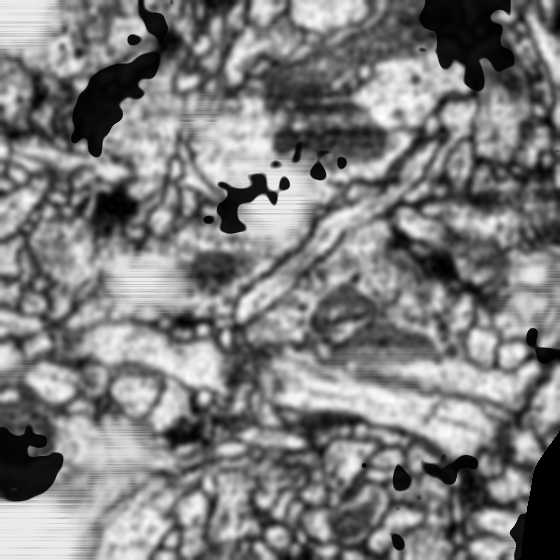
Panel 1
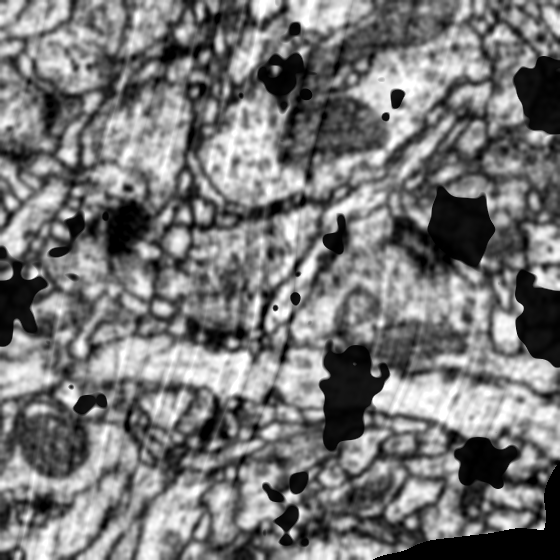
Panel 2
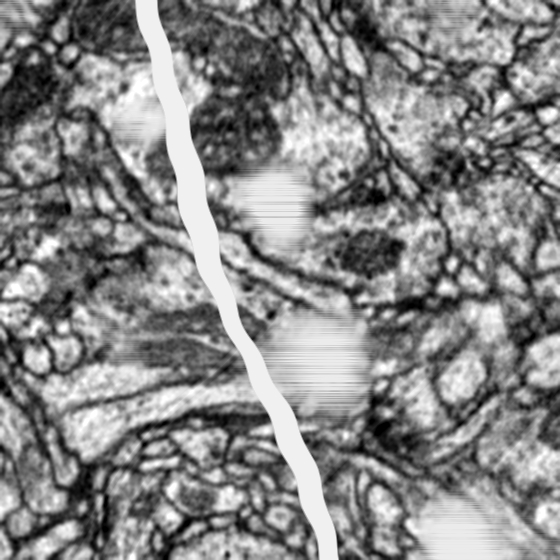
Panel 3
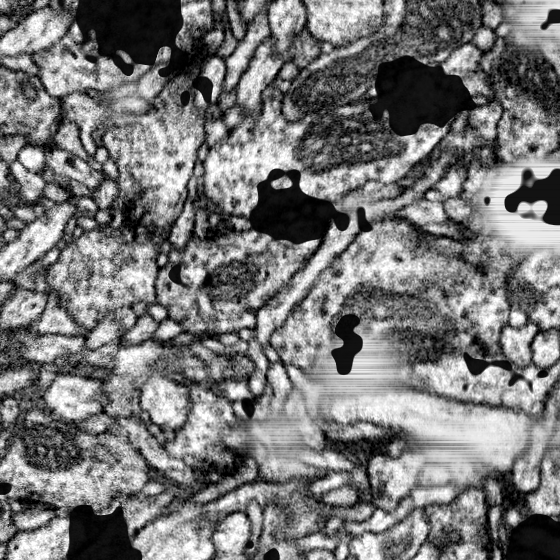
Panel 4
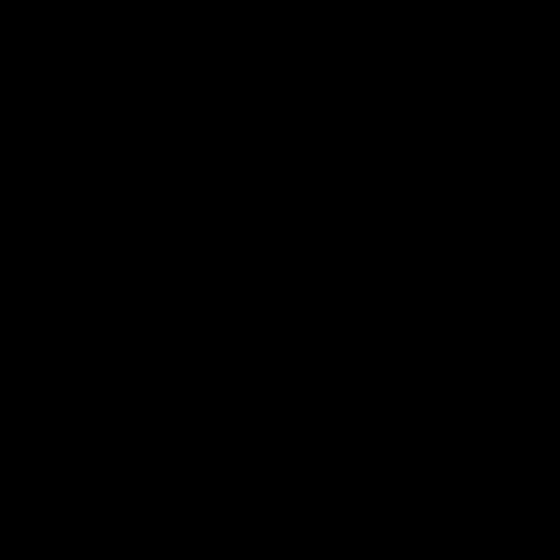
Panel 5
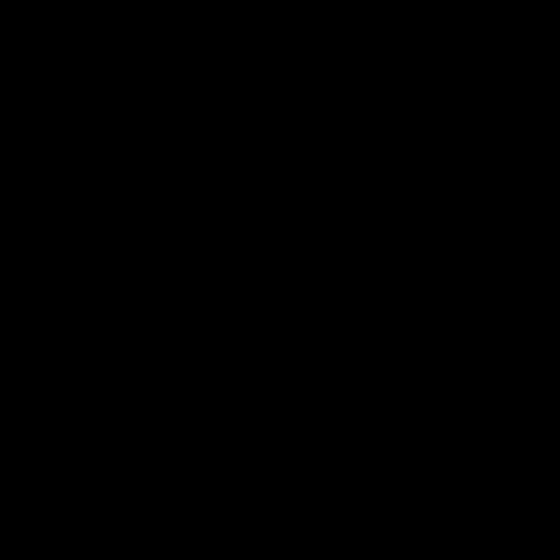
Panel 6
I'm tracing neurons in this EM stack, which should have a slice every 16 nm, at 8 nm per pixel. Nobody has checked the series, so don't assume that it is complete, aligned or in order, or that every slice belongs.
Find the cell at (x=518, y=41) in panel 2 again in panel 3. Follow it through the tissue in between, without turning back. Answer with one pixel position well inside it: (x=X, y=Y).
(x=33, y=103)

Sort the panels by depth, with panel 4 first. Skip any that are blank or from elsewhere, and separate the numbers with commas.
4, 3, 1, 2

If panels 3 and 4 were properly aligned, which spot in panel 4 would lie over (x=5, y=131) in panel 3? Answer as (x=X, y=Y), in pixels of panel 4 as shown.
(x=553, y=108)

